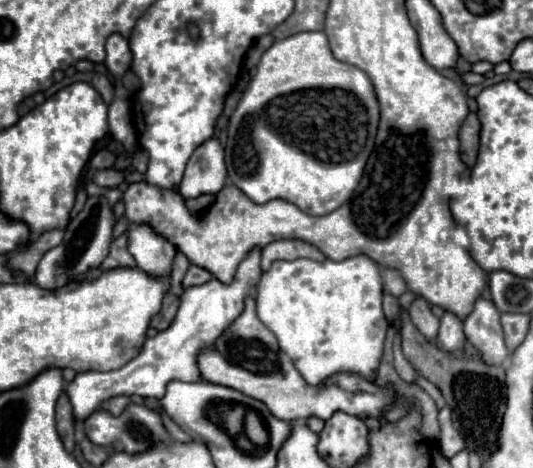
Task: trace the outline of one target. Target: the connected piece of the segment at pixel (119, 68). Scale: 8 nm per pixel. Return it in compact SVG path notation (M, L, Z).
M112 34L106 40L106 60L104 60L108 72L112 76L122 76L132 64L132 54L130 54L130 44L126 38L120 34Z

